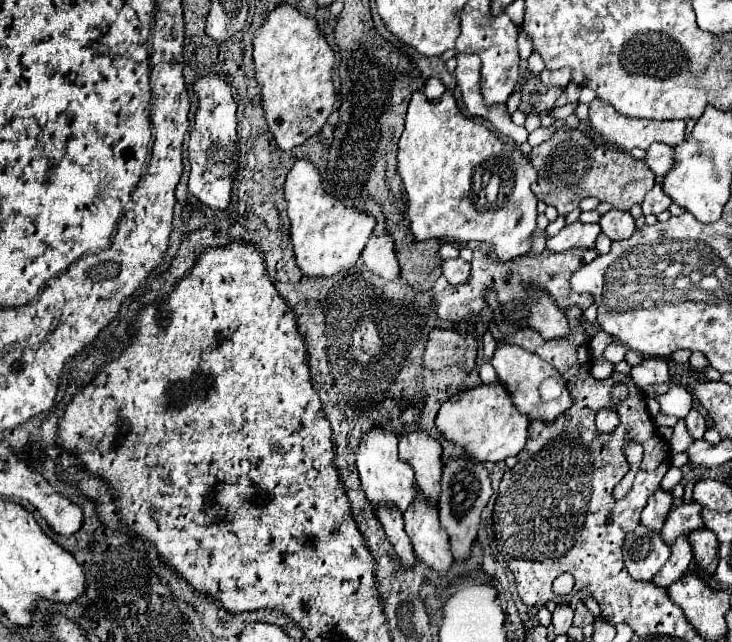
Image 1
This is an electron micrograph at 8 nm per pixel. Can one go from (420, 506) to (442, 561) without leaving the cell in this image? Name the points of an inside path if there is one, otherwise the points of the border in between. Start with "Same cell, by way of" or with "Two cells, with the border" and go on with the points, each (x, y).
Same cell, by way of (428, 534)

